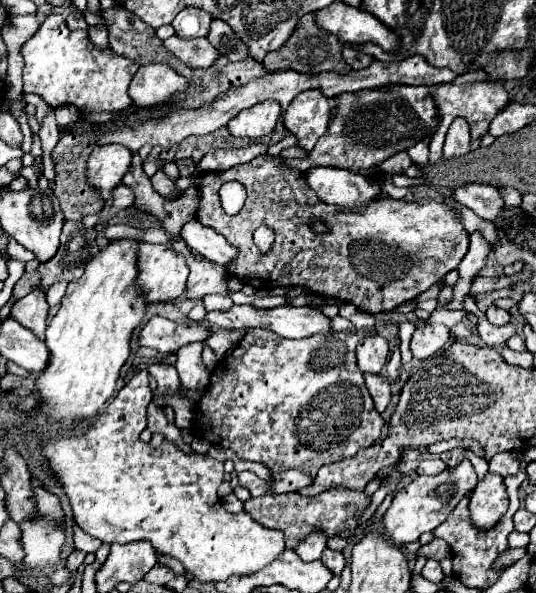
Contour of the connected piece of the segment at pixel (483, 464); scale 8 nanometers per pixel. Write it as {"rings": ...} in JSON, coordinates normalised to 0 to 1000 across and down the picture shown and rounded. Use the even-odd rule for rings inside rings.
{"rings":[[[868,755],[862,757],[869,764],[871,774],[879,777],[892,808],[901,808],[910,796],[912,781],[905,774],[888,769],[879,759]]]}

